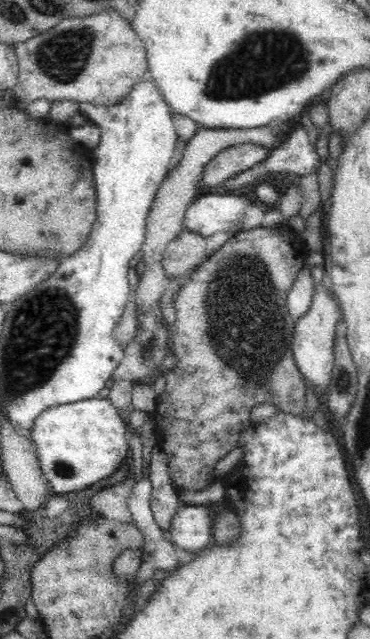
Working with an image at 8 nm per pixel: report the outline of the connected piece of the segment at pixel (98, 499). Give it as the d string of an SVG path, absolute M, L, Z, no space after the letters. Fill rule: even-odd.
M130 474L130 477L126 478L126 482L118 483L94 494L92 513L105 516L109 520L130 522L134 527L137 527L127 506L127 501L136 484L137 482Z

